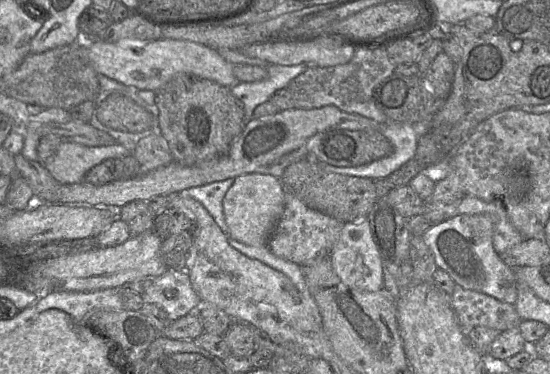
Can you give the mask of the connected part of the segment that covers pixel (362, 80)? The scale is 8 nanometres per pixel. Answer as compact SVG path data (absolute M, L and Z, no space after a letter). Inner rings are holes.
M359 48L354 50L348 63L332 67L308 67L290 82L288 89L296 108L313 109L333 105L348 113L359 114L378 123L387 123L386 115L374 101L374 88L393 73L394 65L385 49Z

